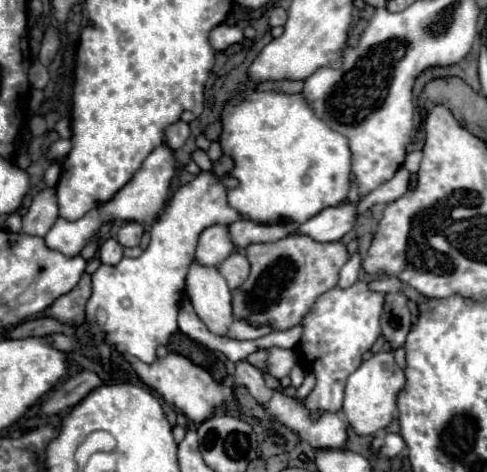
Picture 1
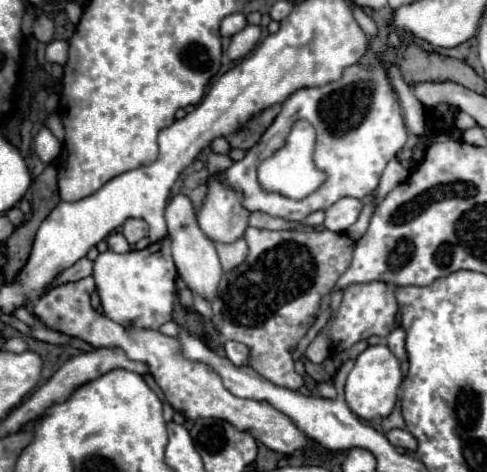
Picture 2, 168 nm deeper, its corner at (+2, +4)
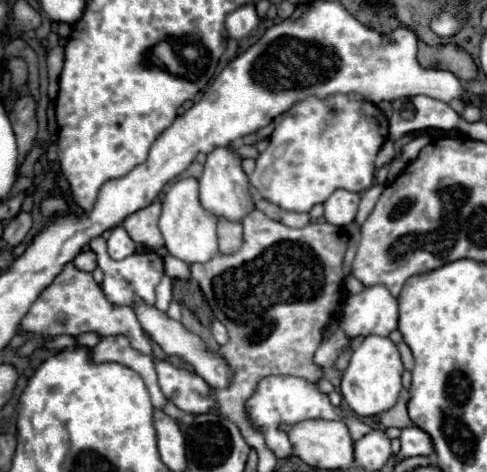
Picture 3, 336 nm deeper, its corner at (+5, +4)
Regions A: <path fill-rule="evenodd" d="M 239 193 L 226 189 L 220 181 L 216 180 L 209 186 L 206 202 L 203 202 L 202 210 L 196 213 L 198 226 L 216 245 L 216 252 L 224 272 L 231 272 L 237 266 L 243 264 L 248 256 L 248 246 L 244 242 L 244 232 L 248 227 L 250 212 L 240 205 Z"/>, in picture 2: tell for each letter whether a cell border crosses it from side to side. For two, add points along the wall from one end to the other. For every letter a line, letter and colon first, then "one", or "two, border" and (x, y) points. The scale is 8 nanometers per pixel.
A: two, border (243, 237), (230, 243), (218, 243), (216, 245)

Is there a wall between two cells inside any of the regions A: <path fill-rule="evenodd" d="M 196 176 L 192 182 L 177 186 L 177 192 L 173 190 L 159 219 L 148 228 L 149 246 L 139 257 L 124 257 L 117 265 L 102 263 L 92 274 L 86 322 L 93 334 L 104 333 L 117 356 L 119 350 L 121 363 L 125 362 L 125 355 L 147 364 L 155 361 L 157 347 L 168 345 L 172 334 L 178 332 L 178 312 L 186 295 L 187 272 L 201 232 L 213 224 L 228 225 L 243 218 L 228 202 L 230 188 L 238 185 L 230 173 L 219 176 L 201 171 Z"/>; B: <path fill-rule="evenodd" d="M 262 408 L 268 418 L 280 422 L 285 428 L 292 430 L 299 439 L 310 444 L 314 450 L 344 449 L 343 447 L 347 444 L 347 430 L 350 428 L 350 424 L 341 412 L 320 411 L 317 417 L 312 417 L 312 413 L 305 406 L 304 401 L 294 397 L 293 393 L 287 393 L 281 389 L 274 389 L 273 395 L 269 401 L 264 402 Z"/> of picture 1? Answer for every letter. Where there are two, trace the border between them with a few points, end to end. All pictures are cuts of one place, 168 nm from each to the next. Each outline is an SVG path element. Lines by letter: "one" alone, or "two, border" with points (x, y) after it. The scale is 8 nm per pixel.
A: one
B: one

